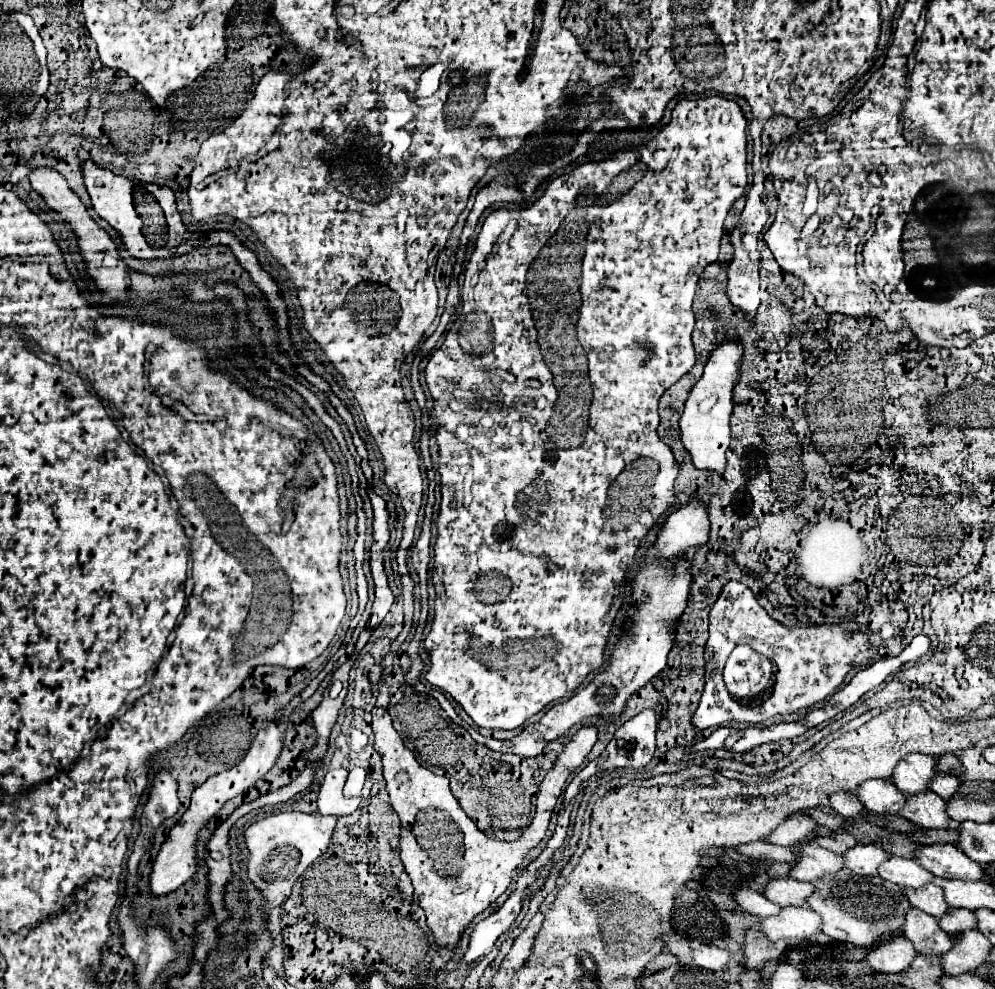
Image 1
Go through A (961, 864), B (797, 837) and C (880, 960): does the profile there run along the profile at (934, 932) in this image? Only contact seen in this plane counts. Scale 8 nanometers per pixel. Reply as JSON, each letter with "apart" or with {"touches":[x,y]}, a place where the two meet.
{"A":"apart","B":"apart","C":{"touches":[910,941]}}

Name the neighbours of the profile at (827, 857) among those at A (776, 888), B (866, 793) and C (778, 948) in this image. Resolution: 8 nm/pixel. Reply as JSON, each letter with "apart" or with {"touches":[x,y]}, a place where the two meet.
{"A":{"touches":[800,880]},"B":"apart","C":"apart"}

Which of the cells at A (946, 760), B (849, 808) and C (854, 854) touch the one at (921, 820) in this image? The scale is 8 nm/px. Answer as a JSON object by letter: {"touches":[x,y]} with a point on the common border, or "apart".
{"A":"apart","B":"apart","C":"apart"}

